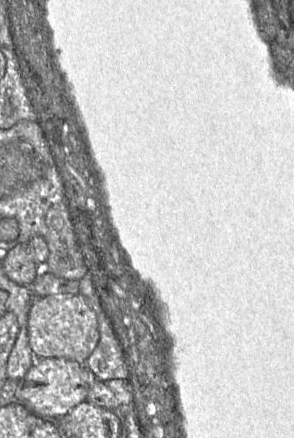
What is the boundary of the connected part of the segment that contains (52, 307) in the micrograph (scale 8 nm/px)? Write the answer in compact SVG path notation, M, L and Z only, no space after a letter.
M80 294L34 299L27 320L28 340L36 359L65 358L85 363L99 341L97 316Z

